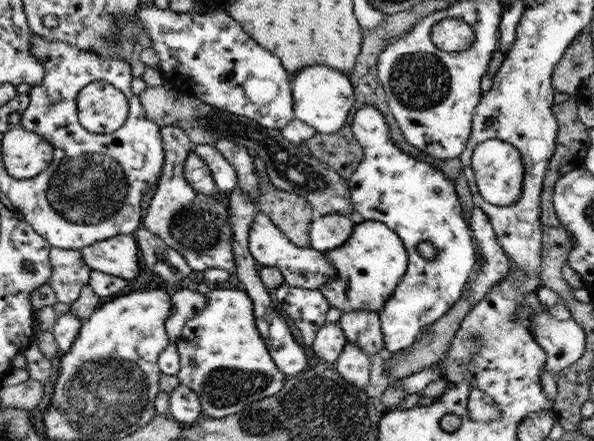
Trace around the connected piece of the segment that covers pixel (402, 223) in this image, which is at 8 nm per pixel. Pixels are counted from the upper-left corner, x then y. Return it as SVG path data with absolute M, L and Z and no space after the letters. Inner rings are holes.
M362 106L354 114L352 132L364 148L357 171L347 178L352 206L362 214L364 221L384 223L396 232L408 255L406 274L378 312L384 353L396 354L412 346L424 328L432 326L462 301L462 292L477 266L476 246L460 207L454 180L394 146L388 123L375 106ZM421 242L431 242L436 247L437 257L420 256L417 246Z

